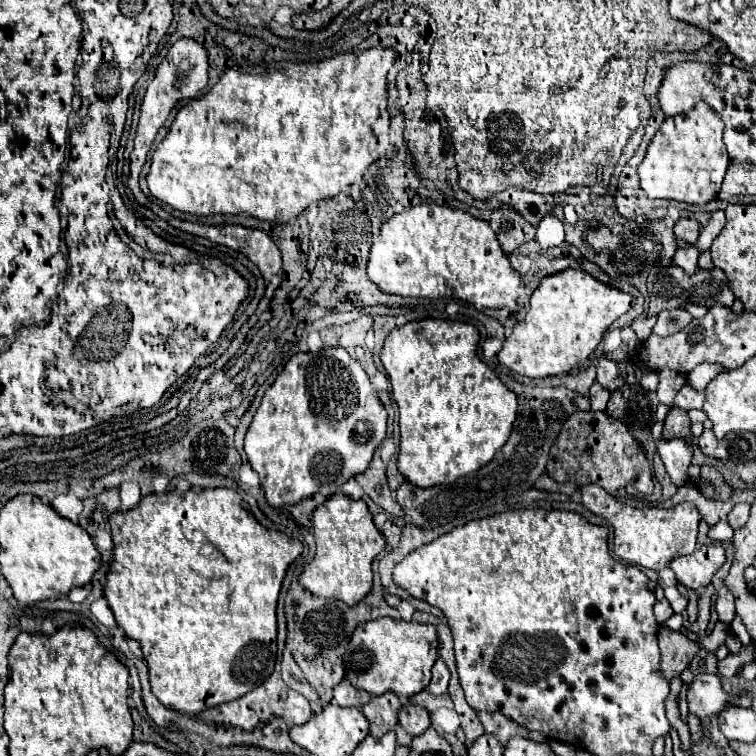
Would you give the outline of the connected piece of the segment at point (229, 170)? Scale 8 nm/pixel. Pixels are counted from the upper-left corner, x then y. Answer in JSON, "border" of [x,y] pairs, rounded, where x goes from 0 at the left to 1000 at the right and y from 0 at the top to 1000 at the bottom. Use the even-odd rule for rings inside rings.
{"border":[[[489,63],[479,71],[447,71],[423,82],[368,82],[362,87],[352,87],[344,95],[325,95],[315,90],[304,90],[294,98],[294,103],[270,124],[257,130],[249,140],[243,140],[233,159],[225,167],[222,180],[209,190],[209,196],[201,204],[201,220],[193,233],[196,251],[204,262],[222,270],[230,278],[249,280],[257,286],[278,286],[278,283],[331,283],[341,291],[360,294],[360,296],[376,296],[386,288],[392,288],[397,280],[402,280],[413,267],[444,259],[452,254],[455,246],[468,243],[474,235],[481,233],[487,220],[497,212],[503,212],[511,201],[513,188],[513,164],[516,153],[511,146],[511,98],[519,90],[524,79],[524,69],[519,63]]]}

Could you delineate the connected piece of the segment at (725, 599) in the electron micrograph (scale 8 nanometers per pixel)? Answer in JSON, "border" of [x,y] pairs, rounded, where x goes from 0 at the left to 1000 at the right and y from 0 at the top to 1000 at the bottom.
{"border":[[[955,775],[950,780],[948,790],[946,803],[950,819],[958,825],[964,827],[974,812],[971,788],[968,788],[963,778]]]}

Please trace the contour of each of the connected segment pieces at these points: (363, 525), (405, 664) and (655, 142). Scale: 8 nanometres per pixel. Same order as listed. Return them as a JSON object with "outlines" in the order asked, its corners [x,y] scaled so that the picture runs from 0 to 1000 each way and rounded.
{"outlines":[[[[447,651],[415,675],[413,685],[418,735],[402,749],[394,770],[421,791],[447,791],[460,802],[474,799],[492,780],[492,741],[508,728],[508,709],[495,696],[484,664]]],[[[497,817],[476,825],[460,860],[455,862],[455,886],[466,907],[503,921],[508,915],[521,915],[524,921],[542,923],[550,915],[563,913],[569,902],[569,886],[579,870],[579,841],[571,825],[534,823],[521,817]]],[[[931,135],[921,138],[907,151],[881,156],[862,183],[854,209],[844,220],[847,249],[857,257],[857,262],[881,262],[923,272],[944,265],[966,217],[955,180],[958,161]]]]}

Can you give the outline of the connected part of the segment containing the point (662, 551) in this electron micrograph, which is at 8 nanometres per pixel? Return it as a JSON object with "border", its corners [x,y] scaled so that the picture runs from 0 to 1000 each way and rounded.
{"border":[[[778,640],[767,646],[770,651],[770,667],[788,683],[807,690],[812,698],[812,730],[820,741],[825,741],[833,749],[852,749],[860,754],[876,754],[884,749],[884,743],[894,735],[915,733],[921,728],[921,706],[923,706],[923,690],[926,680],[915,664],[902,664],[892,672],[833,672],[823,669],[812,656],[799,651],[799,646]]]}

